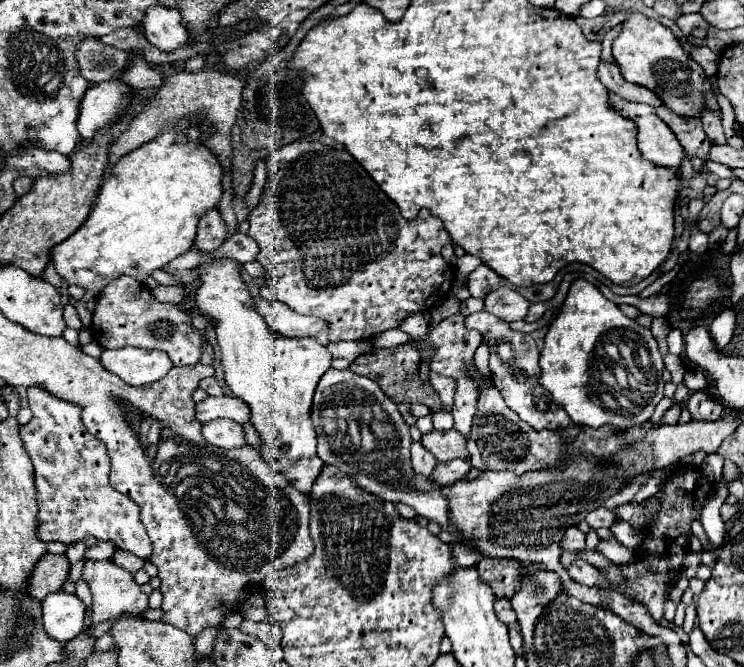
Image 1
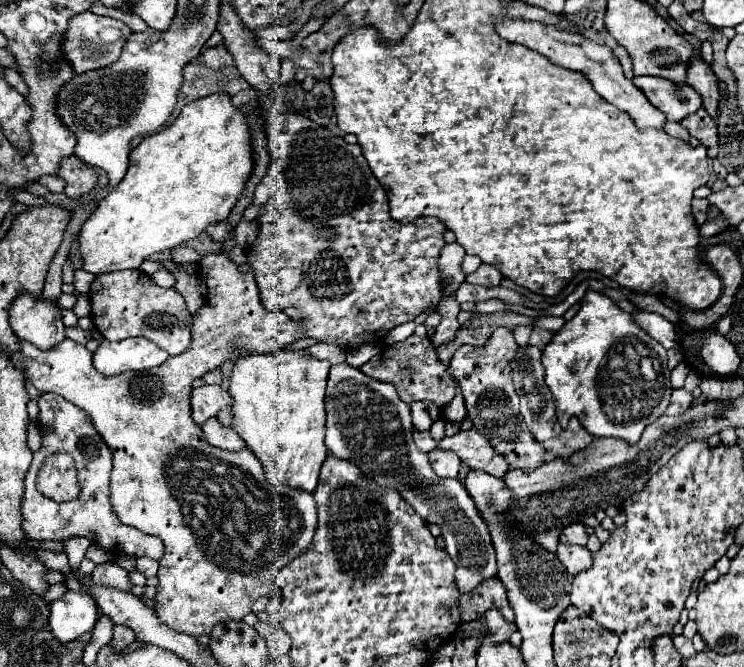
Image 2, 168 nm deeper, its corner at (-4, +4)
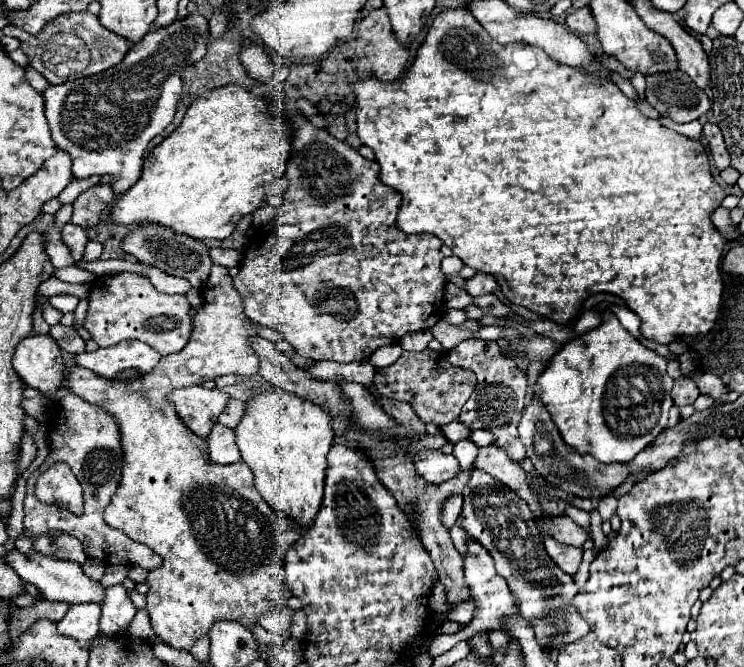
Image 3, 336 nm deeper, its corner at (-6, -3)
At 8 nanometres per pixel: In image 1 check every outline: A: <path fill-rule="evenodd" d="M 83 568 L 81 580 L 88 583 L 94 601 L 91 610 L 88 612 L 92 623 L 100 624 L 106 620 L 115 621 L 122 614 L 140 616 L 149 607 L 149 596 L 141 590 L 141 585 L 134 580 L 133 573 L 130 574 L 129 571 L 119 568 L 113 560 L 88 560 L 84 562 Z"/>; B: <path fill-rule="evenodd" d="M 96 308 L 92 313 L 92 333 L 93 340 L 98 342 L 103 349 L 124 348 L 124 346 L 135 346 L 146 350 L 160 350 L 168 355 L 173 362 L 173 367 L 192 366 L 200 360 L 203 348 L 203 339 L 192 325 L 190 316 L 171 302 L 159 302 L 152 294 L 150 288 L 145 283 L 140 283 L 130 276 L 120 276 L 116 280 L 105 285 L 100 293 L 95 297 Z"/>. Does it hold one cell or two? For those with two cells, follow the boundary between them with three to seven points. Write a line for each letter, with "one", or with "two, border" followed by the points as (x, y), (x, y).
A: one
B: one

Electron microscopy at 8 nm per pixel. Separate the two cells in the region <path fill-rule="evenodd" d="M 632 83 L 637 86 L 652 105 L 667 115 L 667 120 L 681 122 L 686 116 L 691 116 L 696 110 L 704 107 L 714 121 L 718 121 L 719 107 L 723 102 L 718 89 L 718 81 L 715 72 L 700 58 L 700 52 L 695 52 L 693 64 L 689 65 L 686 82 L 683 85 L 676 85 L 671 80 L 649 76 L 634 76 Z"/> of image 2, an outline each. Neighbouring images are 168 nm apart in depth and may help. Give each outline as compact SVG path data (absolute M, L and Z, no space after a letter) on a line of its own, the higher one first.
M695 52L693 64L689 65L686 84L699 92L704 110L714 121L718 121L719 107L723 102L718 89L715 72L700 58L700 52Z
M634 76L632 83L669 121L681 122L703 107L699 92L686 83L676 85L671 80L649 76Z

